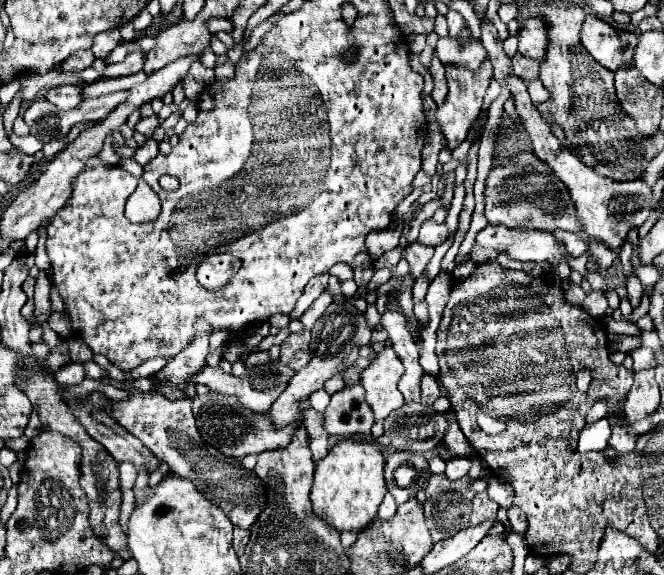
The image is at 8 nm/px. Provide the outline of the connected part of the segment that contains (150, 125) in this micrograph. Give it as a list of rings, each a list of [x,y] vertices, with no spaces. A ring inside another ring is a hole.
[[[154,114],[154,116],[148,116],[148,118],[140,118],[140,122],[134,126],[134,132],[140,132],[142,136],[150,138],[154,134],[156,126],[158,126],[158,116]]]

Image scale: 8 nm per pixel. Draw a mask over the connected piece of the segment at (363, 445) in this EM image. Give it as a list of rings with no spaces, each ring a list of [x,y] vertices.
[[[340,440],[316,464],[312,486],[314,514],[334,526],[338,532],[362,532],[376,516],[378,506],[386,494],[384,484],[384,456],[374,442],[368,440]]]

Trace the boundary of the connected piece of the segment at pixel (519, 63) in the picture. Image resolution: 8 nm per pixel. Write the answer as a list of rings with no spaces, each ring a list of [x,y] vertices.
[[[516,54],[512,58],[512,64],[514,64],[514,74],[518,78],[522,78],[524,82],[536,80],[540,76],[540,62],[538,60],[532,60],[532,58],[526,58],[522,54]]]

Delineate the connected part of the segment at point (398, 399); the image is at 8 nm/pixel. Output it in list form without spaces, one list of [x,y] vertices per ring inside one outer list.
[[[384,348],[382,354],[362,370],[360,384],[366,390],[366,402],[374,410],[376,420],[384,420],[392,410],[404,404],[404,396],[398,390],[398,380],[404,366],[392,348]]]

